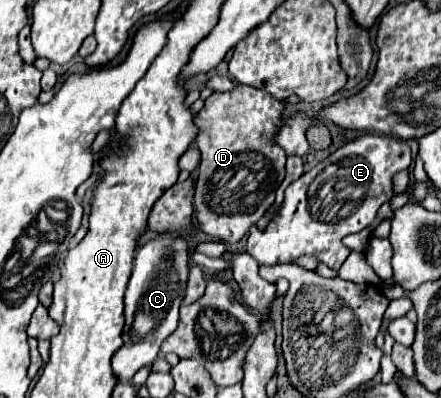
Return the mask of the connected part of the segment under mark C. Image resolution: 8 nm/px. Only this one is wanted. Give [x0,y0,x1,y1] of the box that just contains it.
[112,232,190,382]

